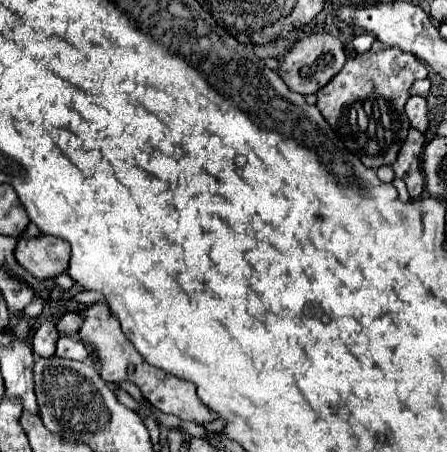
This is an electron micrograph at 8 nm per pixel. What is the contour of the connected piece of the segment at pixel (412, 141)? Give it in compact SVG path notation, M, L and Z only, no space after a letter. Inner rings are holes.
M411 128L409 136L399 152L397 162L393 164L393 170L397 174L397 178L401 178L407 184L407 190L411 194L411 198L419 198L423 192L423 172L421 172L421 152L425 148L427 136L421 134L419 130Z

